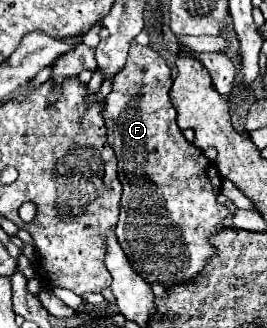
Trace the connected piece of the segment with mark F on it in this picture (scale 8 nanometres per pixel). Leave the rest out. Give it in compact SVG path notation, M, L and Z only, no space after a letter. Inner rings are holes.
M132 41L126 69L112 79L112 91L106 95L102 109L102 117L108 129L108 145L116 153L118 173L124 185L116 237L134 271L142 275L144 281L156 281L166 289L170 285L178 285L178 281L188 281L188 277L196 277L202 271L206 257L214 253L214 247L208 243L208 239L210 235L218 233L218 229L222 229L222 221L228 215L228 209L216 203L222 179L218 177L212 161L206 159L200 149L188 143L178 129L176 109L170 105L170 89L172 77L166 61L150 47L142 47Z

